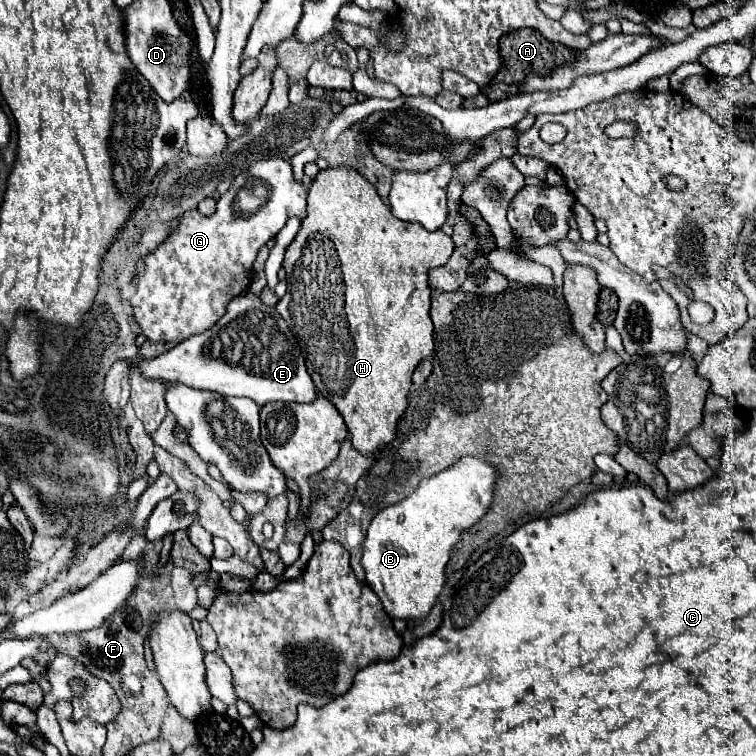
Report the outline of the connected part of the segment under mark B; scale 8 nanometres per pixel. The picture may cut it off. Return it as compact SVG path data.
M462 458L452 468L422 480L400 504L388 506L370 522L362 564L366 582L378 594L390 618L426 618L446 582L446 562L460 532L474 526L492 504L496 470L480 458Z

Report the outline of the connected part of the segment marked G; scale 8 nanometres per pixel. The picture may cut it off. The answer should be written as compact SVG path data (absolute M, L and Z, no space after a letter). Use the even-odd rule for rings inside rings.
M268 158L234 178L212 216L202 216L198 210L184 212L180 226L144 258L146 266L136 278L136 294L130 304L142 334L152 342L166 344L182 342L212 328L226 314L228 302L248 288L256 252L290 218L306 218L308 188L310 178L298 182L290 162Z

